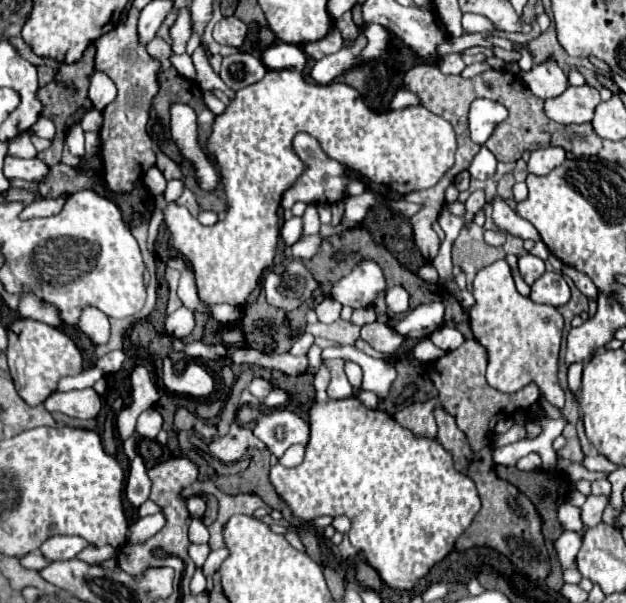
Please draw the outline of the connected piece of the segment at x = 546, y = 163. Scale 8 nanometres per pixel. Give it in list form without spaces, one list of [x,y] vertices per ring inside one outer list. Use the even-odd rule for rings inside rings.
[[[549,146],[549,148],[533,150],[531,152],[531,158],[527,162],[527,170],[531,174],[543,176],[543,174],[549,174],[553,168],[557,168],[563,160],[565,160],[565,150],[563,148]]]

